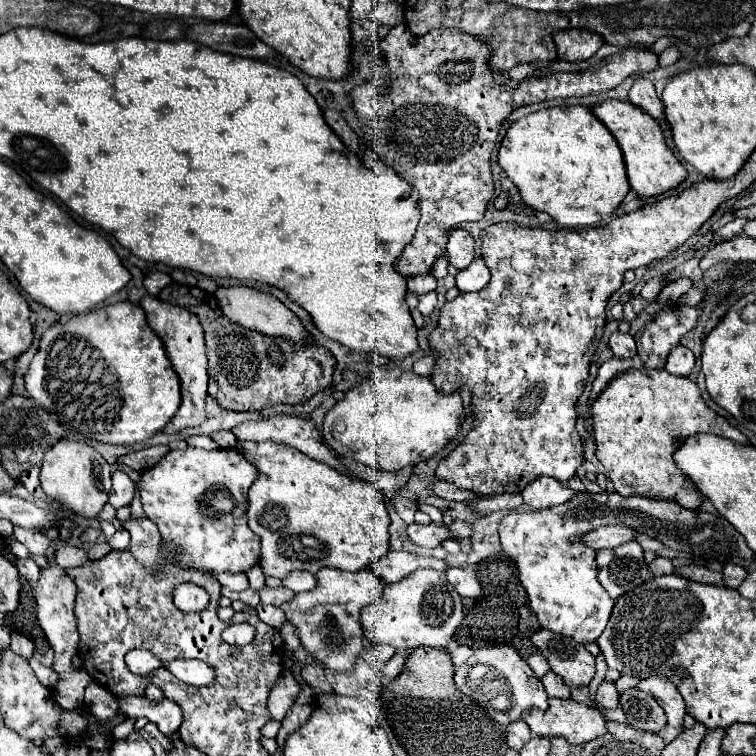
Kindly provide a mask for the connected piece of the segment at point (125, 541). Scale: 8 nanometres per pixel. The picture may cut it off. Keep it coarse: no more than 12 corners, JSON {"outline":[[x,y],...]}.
{"outline":[[127,530],[115,532],[109,540],[111,548],[125,550],[129,546]]}

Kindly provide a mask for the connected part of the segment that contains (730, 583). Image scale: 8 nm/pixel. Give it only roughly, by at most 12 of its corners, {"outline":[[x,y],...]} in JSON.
{"outline":[[739,564],[723,568],[727,588],[739,588],[747,576],[747,570]]}

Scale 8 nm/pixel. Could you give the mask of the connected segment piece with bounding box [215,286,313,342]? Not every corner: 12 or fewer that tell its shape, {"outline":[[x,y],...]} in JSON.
{"outline":[[221,286],[219,310],[235,324],[293,342],[313,342],[275,296]]}

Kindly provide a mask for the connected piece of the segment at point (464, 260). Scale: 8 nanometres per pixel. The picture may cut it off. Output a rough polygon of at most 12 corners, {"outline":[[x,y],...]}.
{"outline":[[465,230],[449,236],[449,264],[463,270],[475,258],[475,240]]}

